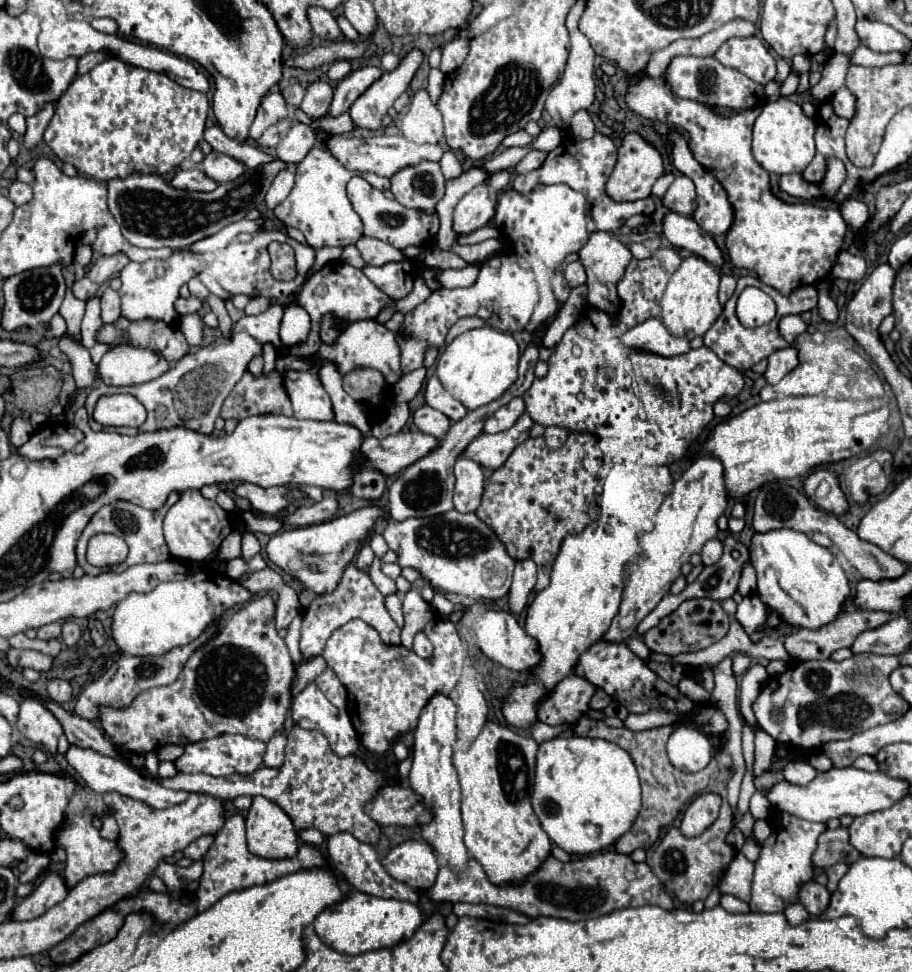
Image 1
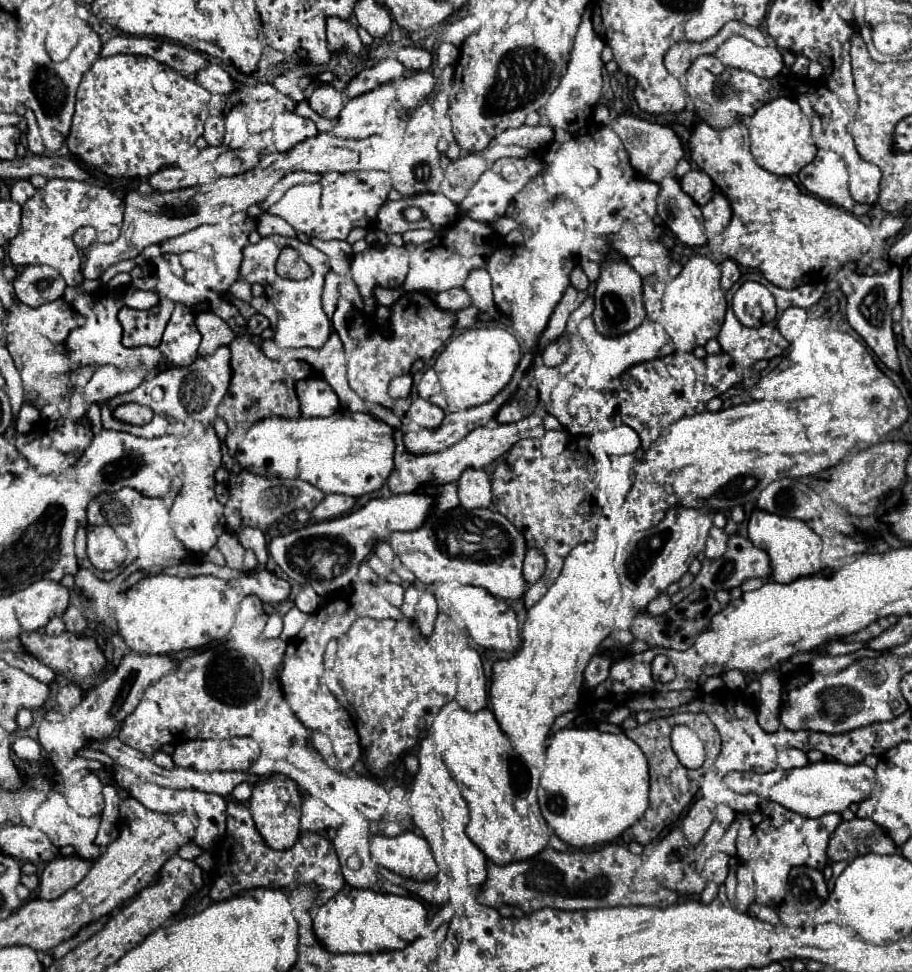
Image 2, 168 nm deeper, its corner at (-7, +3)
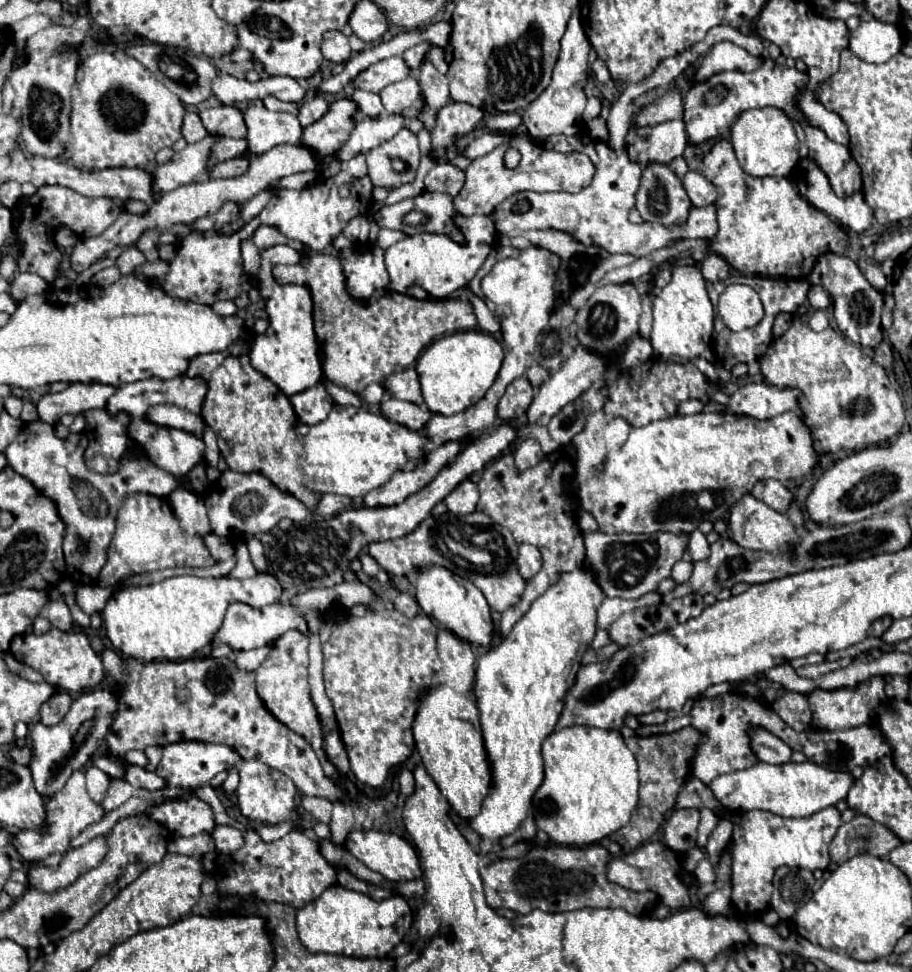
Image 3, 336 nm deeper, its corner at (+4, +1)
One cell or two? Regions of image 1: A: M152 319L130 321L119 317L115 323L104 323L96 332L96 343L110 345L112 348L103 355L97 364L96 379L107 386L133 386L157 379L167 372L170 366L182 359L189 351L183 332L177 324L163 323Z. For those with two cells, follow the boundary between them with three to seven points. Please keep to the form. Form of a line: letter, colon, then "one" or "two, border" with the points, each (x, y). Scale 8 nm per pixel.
A: two, border (112, 348), (128, 344), (154, 350), (170, 365)

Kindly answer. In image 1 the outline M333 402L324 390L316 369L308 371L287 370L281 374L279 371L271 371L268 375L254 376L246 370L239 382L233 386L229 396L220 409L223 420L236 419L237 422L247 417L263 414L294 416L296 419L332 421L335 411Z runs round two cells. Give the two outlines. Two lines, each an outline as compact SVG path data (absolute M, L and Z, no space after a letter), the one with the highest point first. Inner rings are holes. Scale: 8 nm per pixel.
M315 368L308 371L287 370L282 374L282 379L296 419L334 420L333 402L316 375Z
M246 370L239 382L233 386L229 396L220 409L220 416L223 420L236 419L237 422L247 417L263 414L293 416L291 400L287 396L283 386L282 374L279 371L271 371L268 375L254 376Z

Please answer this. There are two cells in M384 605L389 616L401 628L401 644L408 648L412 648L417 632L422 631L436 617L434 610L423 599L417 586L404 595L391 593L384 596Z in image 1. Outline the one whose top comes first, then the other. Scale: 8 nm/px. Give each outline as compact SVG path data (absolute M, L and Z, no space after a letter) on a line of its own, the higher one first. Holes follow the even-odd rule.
M414 586L402 596L403 626L400 631L401 644L412 648L413 640L417 632L436 617L434 610L423 599L420 589Z
M391 593L391 595L384 596L384 605L387 608L387 612L389 612L389 616L391 616L400 628L402 628L404 622L402 596L402 594L398 593Z

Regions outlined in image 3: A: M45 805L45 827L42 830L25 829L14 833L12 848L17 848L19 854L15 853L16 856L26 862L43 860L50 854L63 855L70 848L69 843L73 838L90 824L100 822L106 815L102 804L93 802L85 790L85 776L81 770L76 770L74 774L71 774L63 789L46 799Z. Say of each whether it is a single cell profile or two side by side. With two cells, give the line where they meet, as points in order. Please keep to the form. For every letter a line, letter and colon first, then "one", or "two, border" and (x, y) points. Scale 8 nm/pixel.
A: one

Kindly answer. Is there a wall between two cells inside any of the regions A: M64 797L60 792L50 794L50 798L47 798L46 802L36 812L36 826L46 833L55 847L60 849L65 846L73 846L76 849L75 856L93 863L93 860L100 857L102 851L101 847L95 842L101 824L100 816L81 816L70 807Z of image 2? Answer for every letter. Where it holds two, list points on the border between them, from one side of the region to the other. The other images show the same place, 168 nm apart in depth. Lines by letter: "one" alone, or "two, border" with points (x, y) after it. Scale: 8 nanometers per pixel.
A: one

